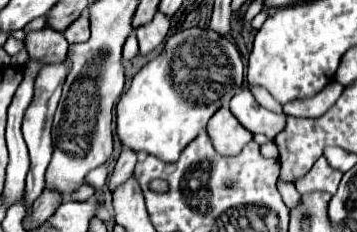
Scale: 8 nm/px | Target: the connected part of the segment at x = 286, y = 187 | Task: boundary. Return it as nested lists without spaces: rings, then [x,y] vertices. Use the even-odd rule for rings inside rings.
[[[279,180],[277,188],[279,188],[279,194],[281,194],[283,202],[285,202],[289,208],[293,208],[293,206],[299,204],[299,192],[295,190],[295,186],[293,186],[291,182],[283,182],[283,180]]]

